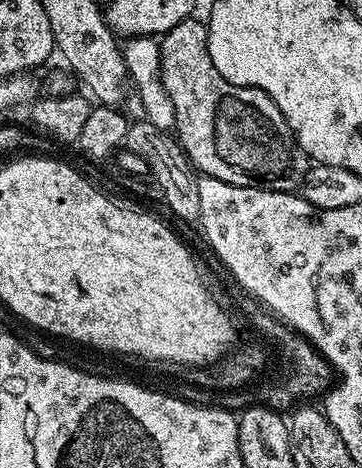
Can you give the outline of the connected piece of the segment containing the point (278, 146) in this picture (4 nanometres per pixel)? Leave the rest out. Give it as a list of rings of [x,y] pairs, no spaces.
[[[197,16],[187,17],[168,30],[160,43],[163,88],[175,106],[175,137],[192,169],[236,186],[296,191],[305,181],[311,160],[293,139],[283,112],[267,92],[231,84],[219,76],[209,51],[208,25]]]

